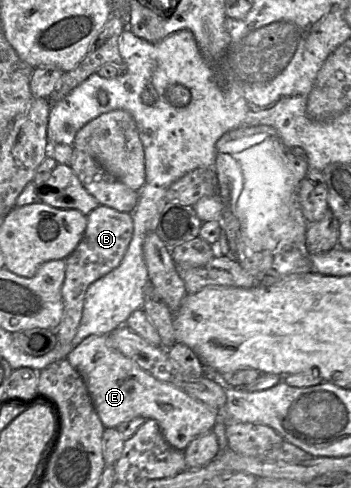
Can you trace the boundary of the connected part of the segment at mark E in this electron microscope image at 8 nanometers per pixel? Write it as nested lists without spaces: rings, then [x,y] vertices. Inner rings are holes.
[[[108,335],[88,336],[66,358],[85,382],[105,428],[117,428],[121,423],[136,417],[154,419],[169,445],[185,451],[195,438],[211,431],[219,421],[216,411],[181,389],[155,379],[111,347]]]

